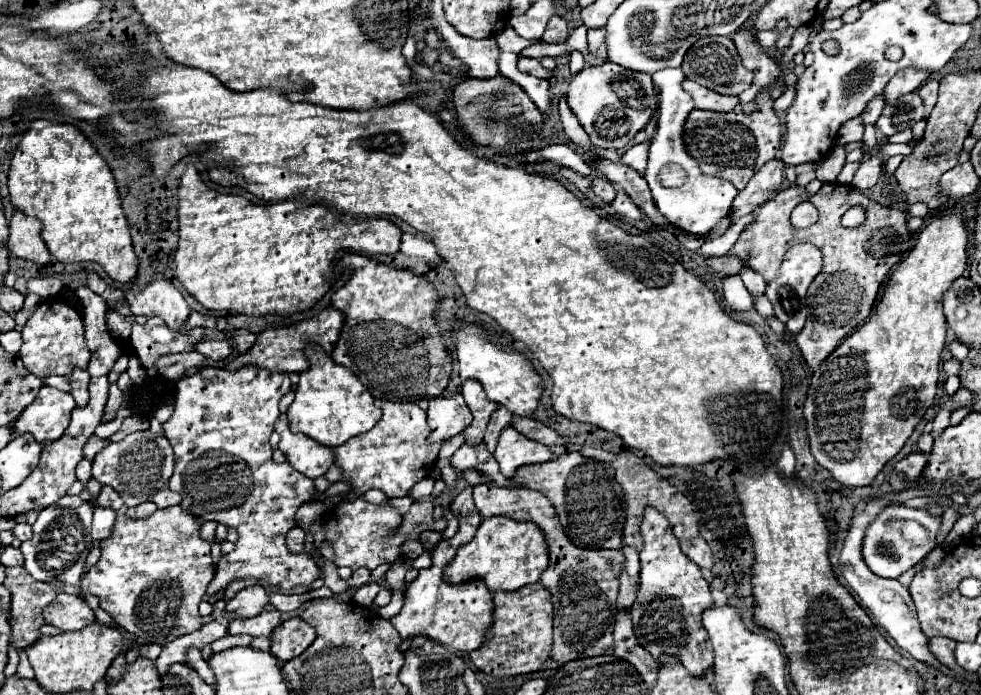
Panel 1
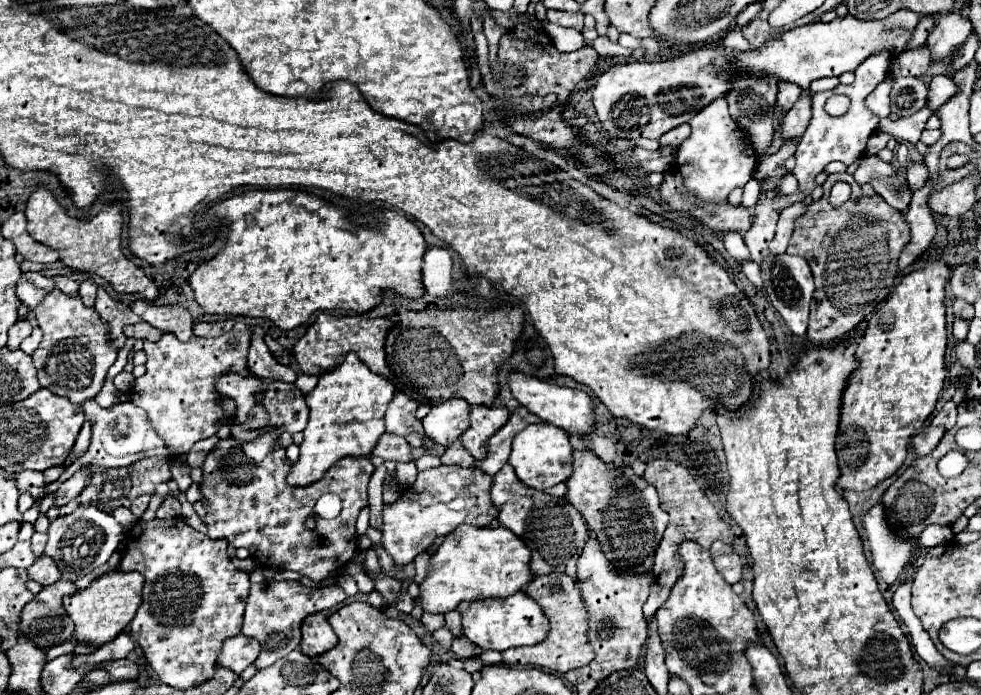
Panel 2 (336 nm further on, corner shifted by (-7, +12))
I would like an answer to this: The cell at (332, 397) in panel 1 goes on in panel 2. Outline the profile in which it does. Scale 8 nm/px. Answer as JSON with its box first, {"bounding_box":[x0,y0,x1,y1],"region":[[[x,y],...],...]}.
{"bounding_box":[286,354,394,486],"region":[[[348,354],[346,360],[320,376],[318,386],[306,396],[310,408],[310,420],[304,430],[304,442],[300,444],[300,458],[290,468],[286,484],[290,486],[308,486],[326,474],[330,466],[346,456],[370,456],[384,428],[384,412],[394,398],[394,384],[370,372],[370,368],[360,362],[356,354]]]}

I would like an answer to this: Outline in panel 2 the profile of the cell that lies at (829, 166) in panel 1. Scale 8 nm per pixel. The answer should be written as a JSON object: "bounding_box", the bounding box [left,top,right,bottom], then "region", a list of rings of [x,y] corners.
{"bounding_box":[868,132,894,154],"region":[[[876,132],[876,134],[872,134],[870,136],[870,140],[868,140],[868,154],[878,154],[882,148],[886,148],[886,144],[888,144],[888,140],[892,140],[894,136],[890,136],[890,134],[884,134],[884,132]]]}

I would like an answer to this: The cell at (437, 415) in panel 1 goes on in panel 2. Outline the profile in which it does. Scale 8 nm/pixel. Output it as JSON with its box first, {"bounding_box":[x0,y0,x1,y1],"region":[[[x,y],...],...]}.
{"bounding_box":[422,400,470,448],"region":[[[450,400],[438,402],[422,420],[424,436],[434,442],[434,446],[450,448],[454,440],[458,440],[466,428],[470,426],[470,406],[466,400]]]}

